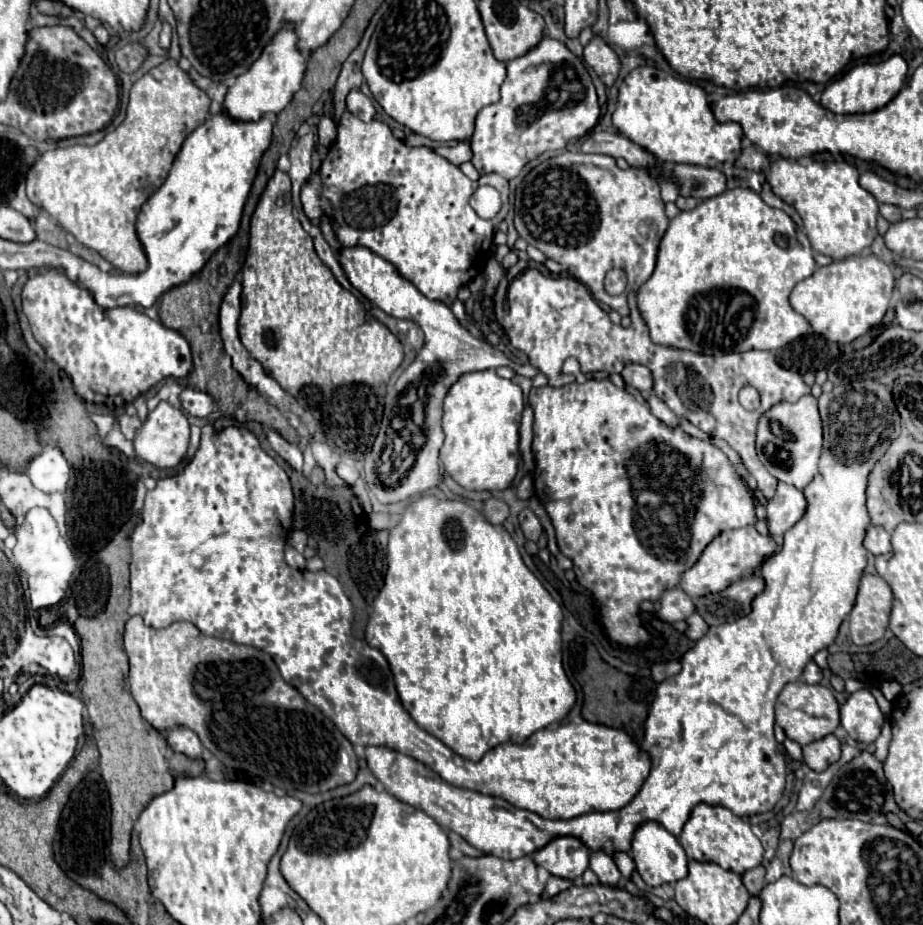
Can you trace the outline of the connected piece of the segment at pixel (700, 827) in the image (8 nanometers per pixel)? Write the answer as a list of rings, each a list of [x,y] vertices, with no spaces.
[[[697,805],[685,823],[679,843],[683,845],[685,853],[689,859],[695,861],[707,861],[707,863],[717,863],[719,867],[733,871],[737,875],[757,867],[763,859],[763,845],[751,831],[751,825],[737,815],[733,815],[725,807],[713,807],[713,805]]]

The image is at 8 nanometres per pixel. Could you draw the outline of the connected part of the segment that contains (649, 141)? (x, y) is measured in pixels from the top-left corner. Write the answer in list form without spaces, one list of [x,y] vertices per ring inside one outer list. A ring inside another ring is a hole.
[[[647,65],[637,67],[625,77],[623,85],[619,87],[613,125],[621,135],[629,137],[633,143],[641,147],[647,147],[647,151],[651,151],[657,159],[669,165],[689,163],[689,165],[701,165],[701,167],[717,167],[719,163],[725,163],[725,161],[733,163],[741,155],[743,131],[739,123],[719,123],[713,115],[711,101],[707,99],[707,91],[703,87],[675,79],[657,67],[647,67]]]

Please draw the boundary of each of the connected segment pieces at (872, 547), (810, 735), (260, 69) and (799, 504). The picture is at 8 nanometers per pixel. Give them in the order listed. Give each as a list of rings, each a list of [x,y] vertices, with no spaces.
[[[869,527],[863,539],[863,547],[873,555],[883,555],[891,551],[891,535],[883,527]]]
[[[795,681],[785,685],[775,705],[775,721],[785,731],[787,739],[797,741],[799,745],[809,745],[817,739],[831,735],[839,727],[839,703],[833,697],[833,691],[823,685],[807,685],[803,681]]]
[[[287,25],[265,47],[263,55],[249,67],[249,71],[239,75],[235,85],[229,87],[227,97],[223,101],[223,113],[239,121],[259,121],[263,115],[269,115],[269,113],[279,115],[287,107],[287,103],[293,99],[293,95],[299,91],[303,73],[305,73],[305,59],[303,59],[303,53],[297,49],[293,27]]]
[[[779,481],[775,497],[767,503],[767,521],[771,535],[783,535],[789,531],[807,509],[807,501],[801,489]]]

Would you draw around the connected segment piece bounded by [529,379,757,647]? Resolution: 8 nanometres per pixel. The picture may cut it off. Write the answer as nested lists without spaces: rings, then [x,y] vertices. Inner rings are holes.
[[[587,379],[583,385],[579,383],[569,383],[563,387],[539,387],[531,389],[529,393],[529,405],[533,409],[533,455],[535,455],[535,471],[533,471],[533,487],[537,499],[543,503],[557,535],[557,545],[563,555],[567,555],[573,561],[573,571],[577,575],[577,581],[588,591],[593,593],[596,603],[601,607],[601,621],[603,627],[609,635],[609,639],[617,645],[623,647],[639,647],[647,645],[653,641],[653,635],[641,625],[639,619],[639,605],[641,601],[659,601],[665,589],[677,587],[681,573],[693,567],[703,553],[703,549],[717,537],[723,529],[737,529],[737,527],[747,527],[757,521],[755,517],[755,503],[753,503],[753,493],[749,487],[743,483],[743,479],[737,475],[733,465],[719,453],[719,461],[715,457],[715,449],[701,439],[695,439],[687,435],[681,427],[669,427],[657,417],[649,415],[647,401],[640,395],[635,398],[627,389],[615,386],[609,379],[597,380]],[[631,427],[641,427],[639,433],[631,435]],[[585,445],[589,453],[597,453],[601,457],[585,457]]]

